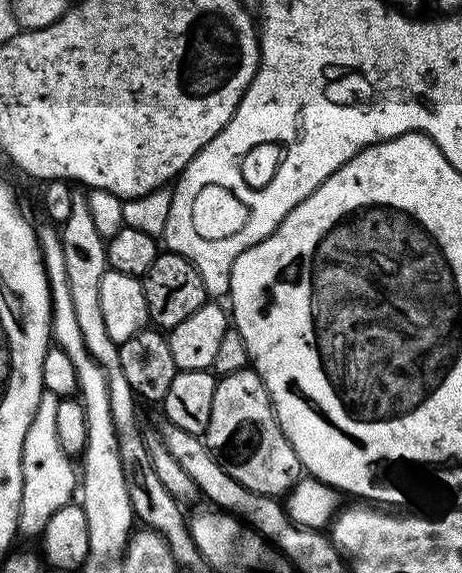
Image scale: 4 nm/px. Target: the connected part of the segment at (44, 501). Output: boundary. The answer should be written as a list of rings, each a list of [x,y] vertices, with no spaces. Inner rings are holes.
[[[45,394],[40,398],[35,416],[31,419],[29,430],[25,434],[21,450],[21,474],[23,485],[20,488],[19,526],[18,531],[27,536],[38,537],[43,531],[45,522],[61,506],[72,503],[77,492],[77,472],[71,469],[68,453],[63,451],[57,438],[57,420],[54,395]]]

